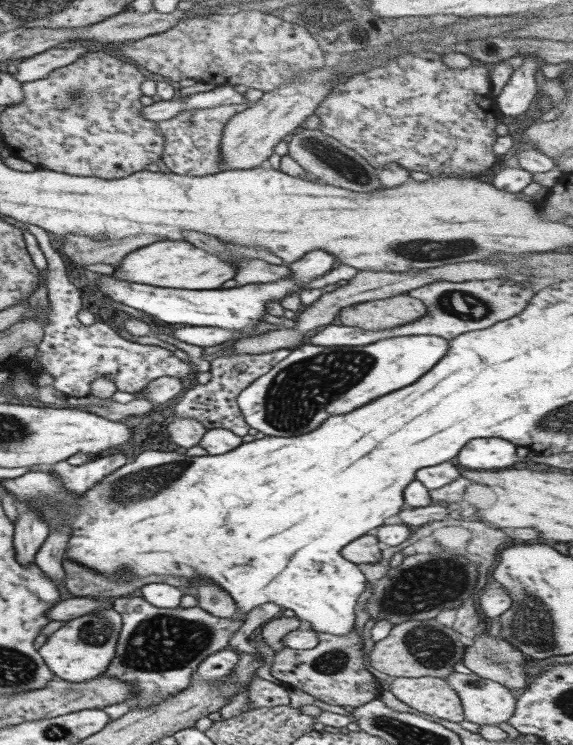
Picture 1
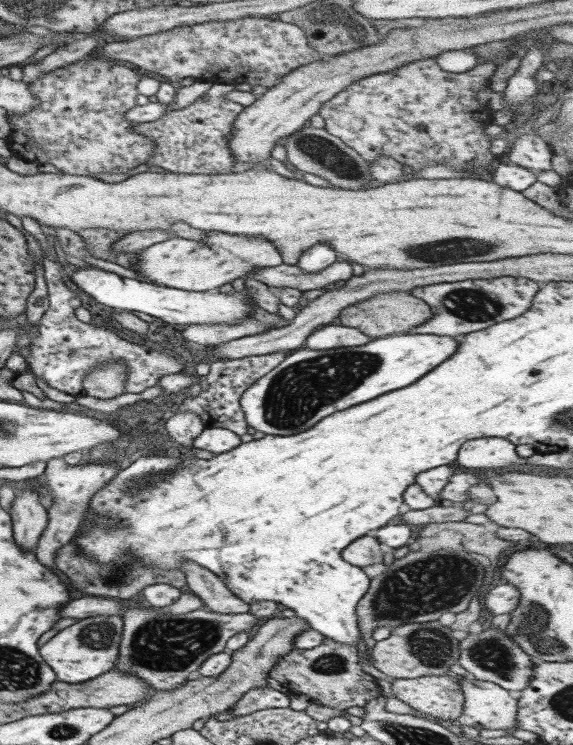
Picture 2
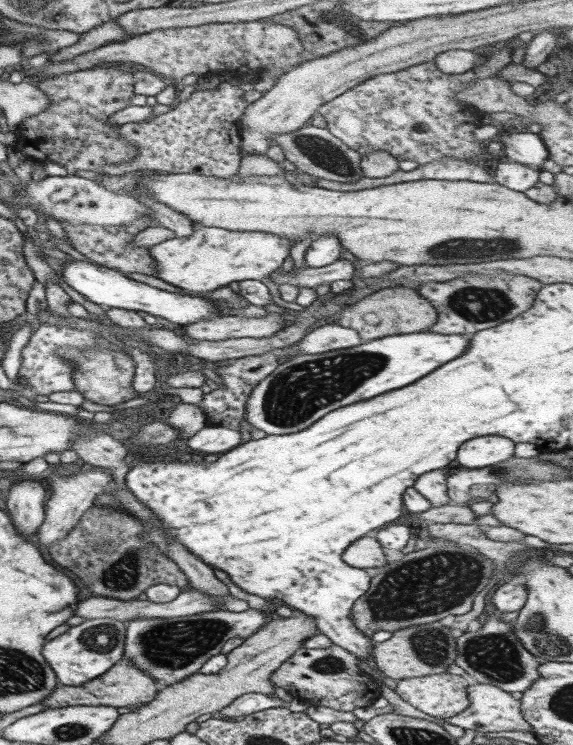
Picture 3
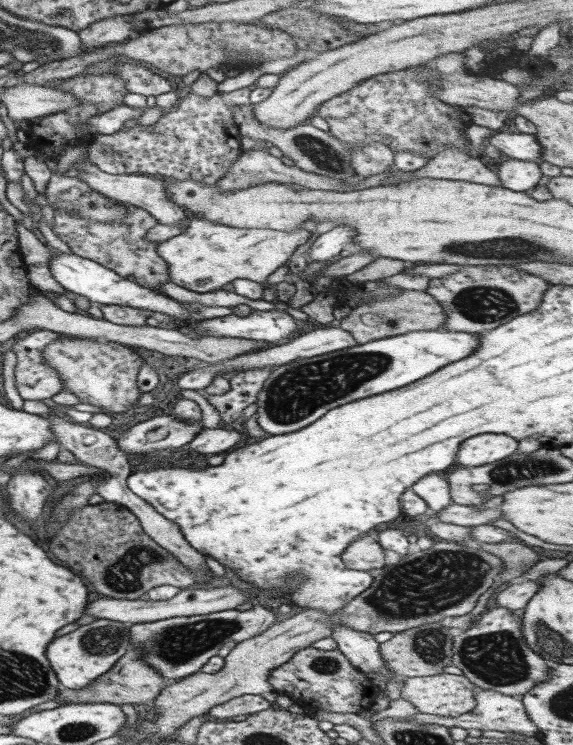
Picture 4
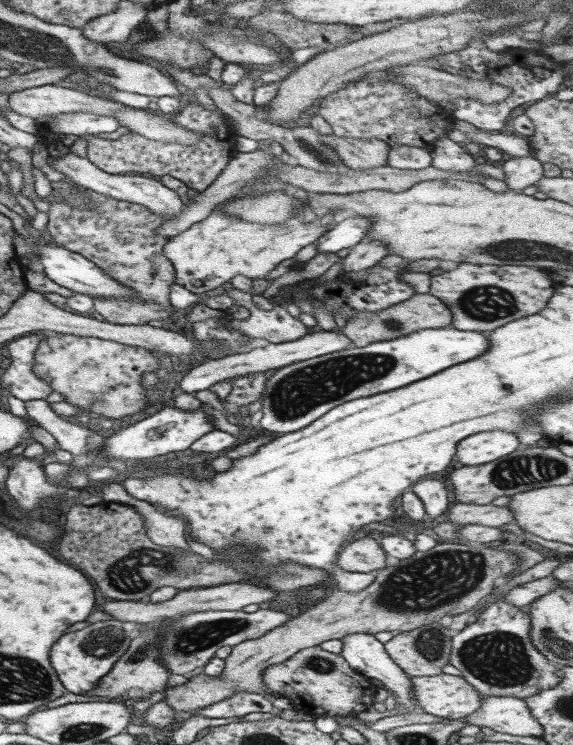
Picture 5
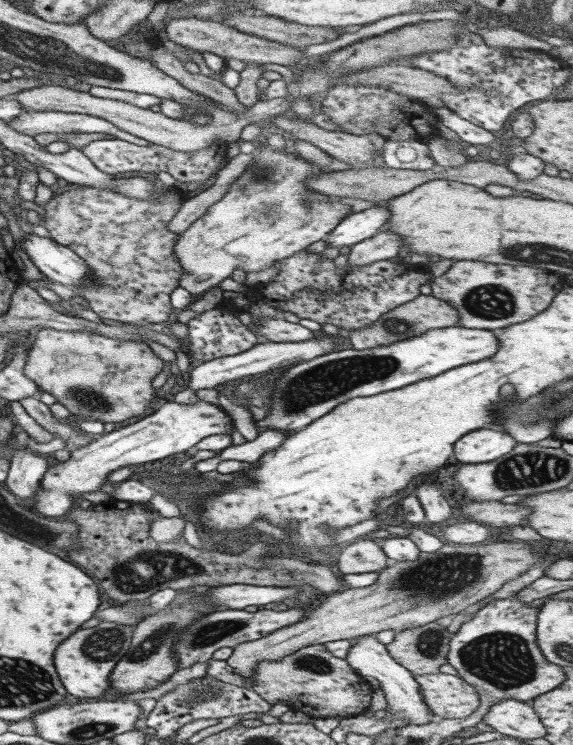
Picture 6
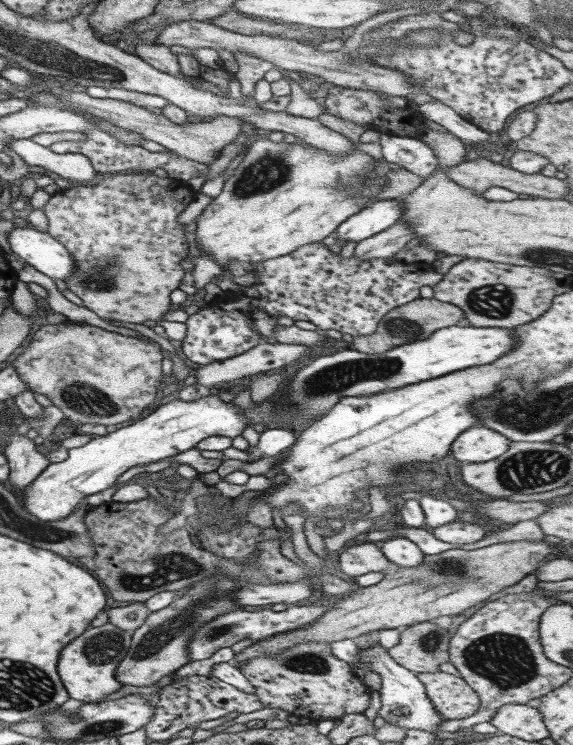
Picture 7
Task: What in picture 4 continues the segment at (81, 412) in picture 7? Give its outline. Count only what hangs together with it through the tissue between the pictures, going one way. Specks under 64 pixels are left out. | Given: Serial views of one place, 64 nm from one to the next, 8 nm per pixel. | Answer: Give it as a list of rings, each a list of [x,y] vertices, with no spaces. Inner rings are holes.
[[[63,337],[61,339],[55,339],[55,341],[53,341],[51,344],[47,345],[47,348],[43,349],[43,360],[45,360],[45,362],[47,362],[47,364],[49,364],[49,366],[51,366],[51,368],[53,368],[53,370],[55,370],[55,372],[57,372],[57,376],[59,376],[59,380],[61,380],[61,386],[63,386],[63,390],[66,390],[67,392],[71,392],[71,394],[75,394],[75,398],[77,398],[77,400],[79,400],[79,403],[81,402],[81,404],[91,404],[91,406],[97,406],[97,408],[101,408],[101,412],[108,414],[111,416],[111,414],[121,414],[121,413],[125,413],[127,412],[127,410],[131,410],[133,414],[135,414],[135,412],[137,412],[137,414],[141,414],[138,413],[136,408],[133,408],[133,406],[135,406],[135,403],[137,402],[137,398],[139,398],[139,393],[140,390],[137,389],[137,381],[136,381],[136,376],[137,376],[137,370],[139,370],[139,366],[141,366],[141,364],[143,364],[144,360],[143,358],[141,358],[141,356],[139,356],[139,352],[136,352],[135,350],[131,349],[131,347],[127,347],[125,345],[120,345],[117,344],[116,342],[105,342],[105,343],[101,343],[101,342],[96,342],[95,339],[90,340],[90,339],[82,339],[81,337]]]

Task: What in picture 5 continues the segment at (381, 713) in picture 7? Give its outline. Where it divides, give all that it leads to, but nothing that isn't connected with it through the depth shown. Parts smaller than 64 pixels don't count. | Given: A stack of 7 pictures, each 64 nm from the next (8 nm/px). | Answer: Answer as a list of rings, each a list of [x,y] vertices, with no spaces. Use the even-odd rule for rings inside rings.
[[[349,634],[340,639],[342,650],[340,656],[347,662],[349,668],[355,673],[366,677],[368,680],[377,682],[387,692],[391,692],[395,699],[395,705],[401,714],[413,712],[419,708],[412,694],[411,679],[409,675],[404,674],[399,666],[395,665],[389,656],[385,653],[383,644],[377,642],[373,635],[367,634]]]

